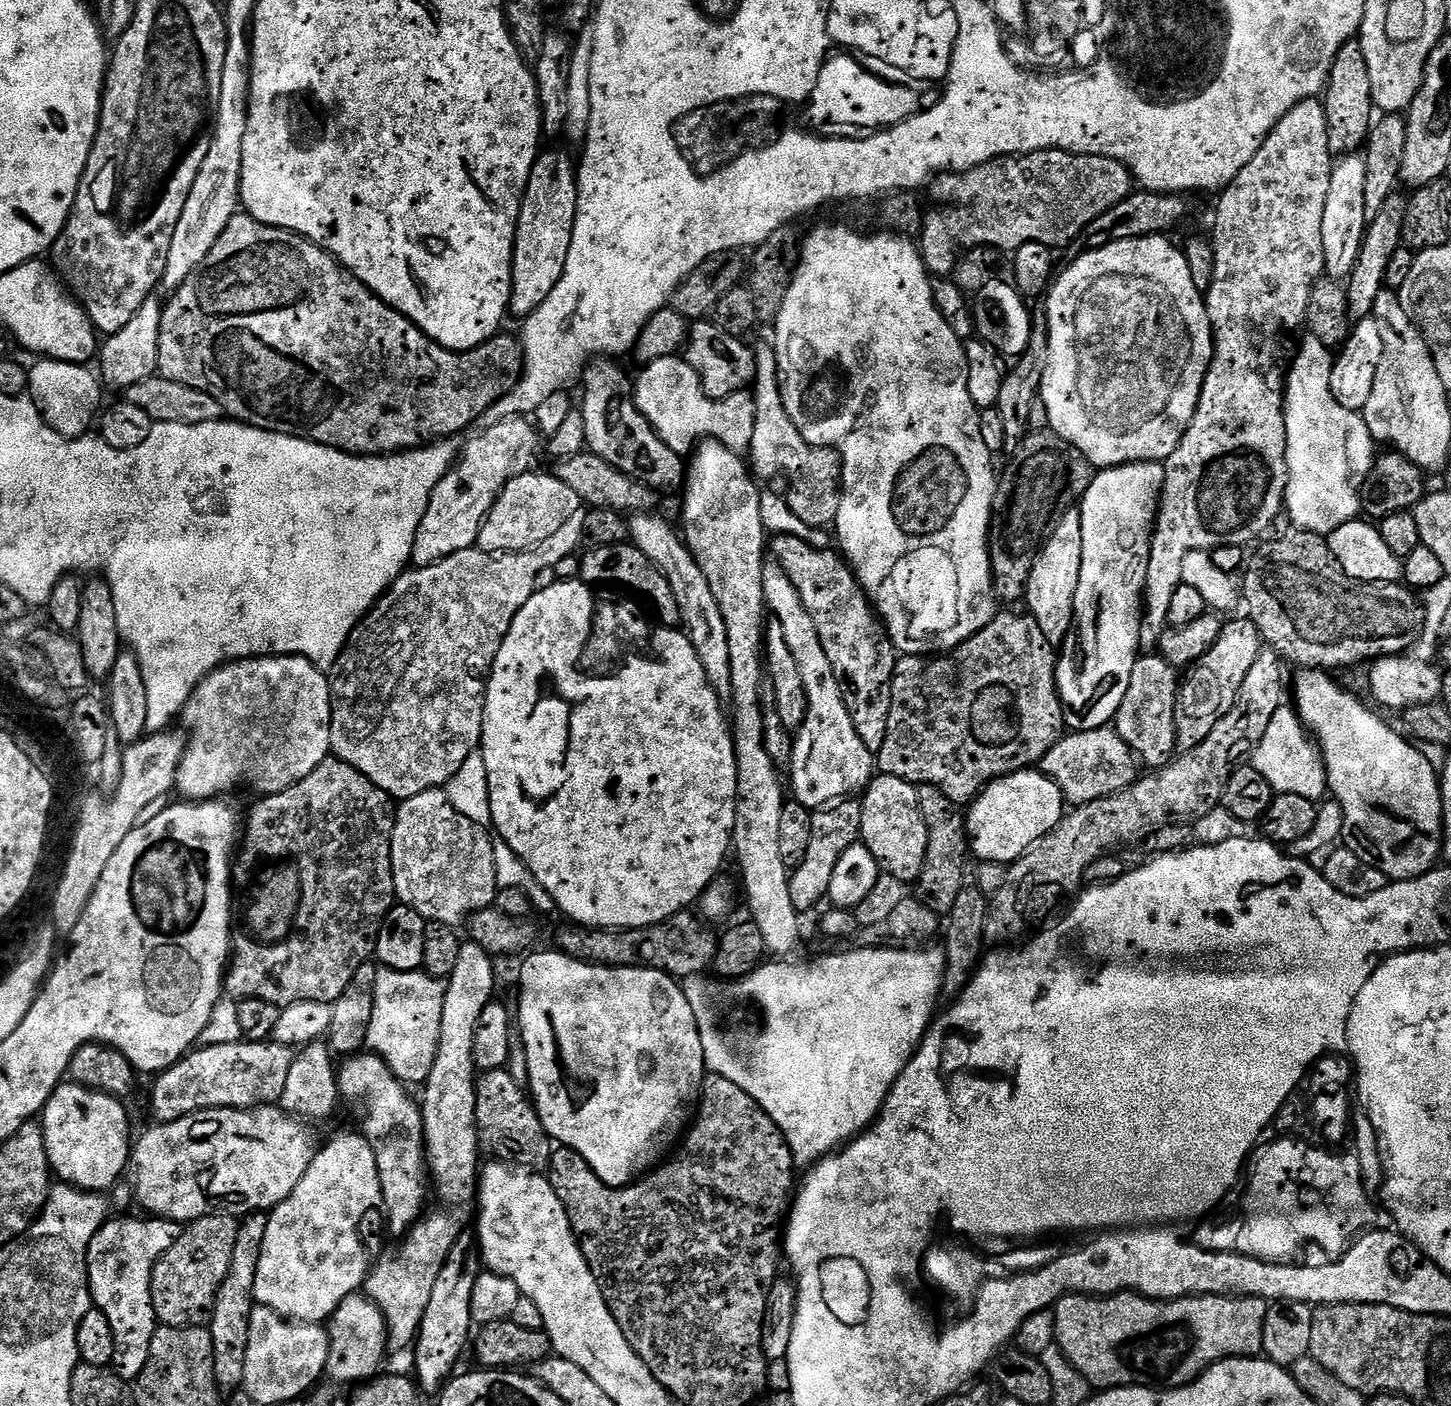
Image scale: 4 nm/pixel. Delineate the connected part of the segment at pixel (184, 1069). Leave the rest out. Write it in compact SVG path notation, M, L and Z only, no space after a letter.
M275 1042L204 1044L197 1047L155 1077L151 1119L165 1124L207 1108L259 1108L275 1105L280 1099L280 1091L284 1089L284 1079L293 1055L291 1047Z

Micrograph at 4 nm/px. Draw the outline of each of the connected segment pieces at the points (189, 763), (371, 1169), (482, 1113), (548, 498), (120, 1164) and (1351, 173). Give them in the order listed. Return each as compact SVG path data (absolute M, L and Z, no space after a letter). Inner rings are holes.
M255 656L249 660L230 660L214 669L201 680L193 689L182 709L182 728L187 733L187 748L181 758L180 768L176 774L175 791L181 792L183 799L188 802L203 802L223 797L223 792L232 792L245 784L248 788L260 792L261 797L274 796L277 792L286 790L291 784L297 784L306 774L314 771L323 760L329 759L332 747L330 746L330 722L332 721L332 690L327 675L305 656Z
M363 1135L356 1136L336 1136L328 1145L321 1147L317 1151L316 1156L310 1162L310 1166L296 1186L294 1190L282 1201L267 1213L268 1225L264 1231L262 1238L262 1246L260 1247L260 1257L258 1258L258 1266L254 1274L254 1286L252 1287L251 1297L253 1301L261 1308L268 1308L271 1312L277 1312L279 1316L293 1322L312 1322L316 1316L327 1317L329 1313L335 1309L337 1304L346 1299L348 1296L359 1293L363 1289L364 1282L368 1278L370 1264L364 1261L364 1244L360 1241L360 1223L364 1220L364 1215L372 1208L372 1203L380 1200L380 1175L376 1169L376 1156L372 1153L372 1145L364 1139Z
M505 1067L485 1071L477 1079L477 1096L474 1099L476 1125L481 1131L506 1136L516 1142L532 1163L547 1167L554 1151L553 1141L545 1132L533 1101L525 1091L522 1092L519 1084L517 1077Z
M524 470L512 477L499 496L481 527L478 546L484 552L521 552L523 548L533 548L542 543L562 522L569 519L568 503L574 497L566 485L555 474L543 476L540 472Z
M64 1082L52 1091L52 1097L49 1098L44 1104L42 1113L42 1127L44 1130L44 1155L48 1157L50 1165L50 1172L53 1177L57 1176L57 1181L63 1182L65 1185L79 1188L82 1192L99 1192L101 1194L107 1193L107 1188L112 1188L116 1184L116 1179L120 1174L125 1173L126 1167L130 1162L130 1140L128 1144L128 1112L123 1108L121 1101L115 1096L110 1096L106 1092L95 1092L94 1089L87 1087L83 1084L75 1082Z
M1358 152L1345 153L1339 160L1341 161L1337 166L1335 163L1335 166L1329 173L1327 196L1324 199L1323 218L1320 230L1320 247L1324 253L1324 272L1332 278L1340 278L1336 276L1348 278L1351 277L1360 259L1360 249L1356 246L1363 244L1366 239L1368 225L1368 215L1365 208L1367 164L1365 155ZM1344 240L1353 240L1353 245L1356 246L1347 248L1347 246L1344 245Z

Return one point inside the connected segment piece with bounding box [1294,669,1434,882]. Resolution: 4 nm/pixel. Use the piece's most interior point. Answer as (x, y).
(1381, 784)

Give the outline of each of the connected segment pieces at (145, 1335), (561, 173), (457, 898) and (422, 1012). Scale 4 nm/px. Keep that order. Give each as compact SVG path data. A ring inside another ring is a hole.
M141 1216L105 1221L91 1240L86 1264L93 1305L106 1314L114 1338L112 1370L125 1383L133 1383L149 1358L150 1342L158 1327L153 1309L152 1268L179 1236L175 1221Z
M541 151L528 171L522 195L518 200L518 211L512 240L512 259L510 261L510 312L519 318L527 318L554 290L566 262L568 247L572 241L572 223L576 217L576 172L574 164L556 152Z
M431 788L414 798L399 801L392 822L392 887L394 896L403 907L416 908L416 891L429 896L448 916L467 917L479 908L496 903L496 852L483 827L467 820L448 799L447 791Z
M380 970L377 974L370 993L371 1016L367 1023L366 1044L405 1085L420 1086L428 1079L440 1041L444 989L441 981L424 970Z

